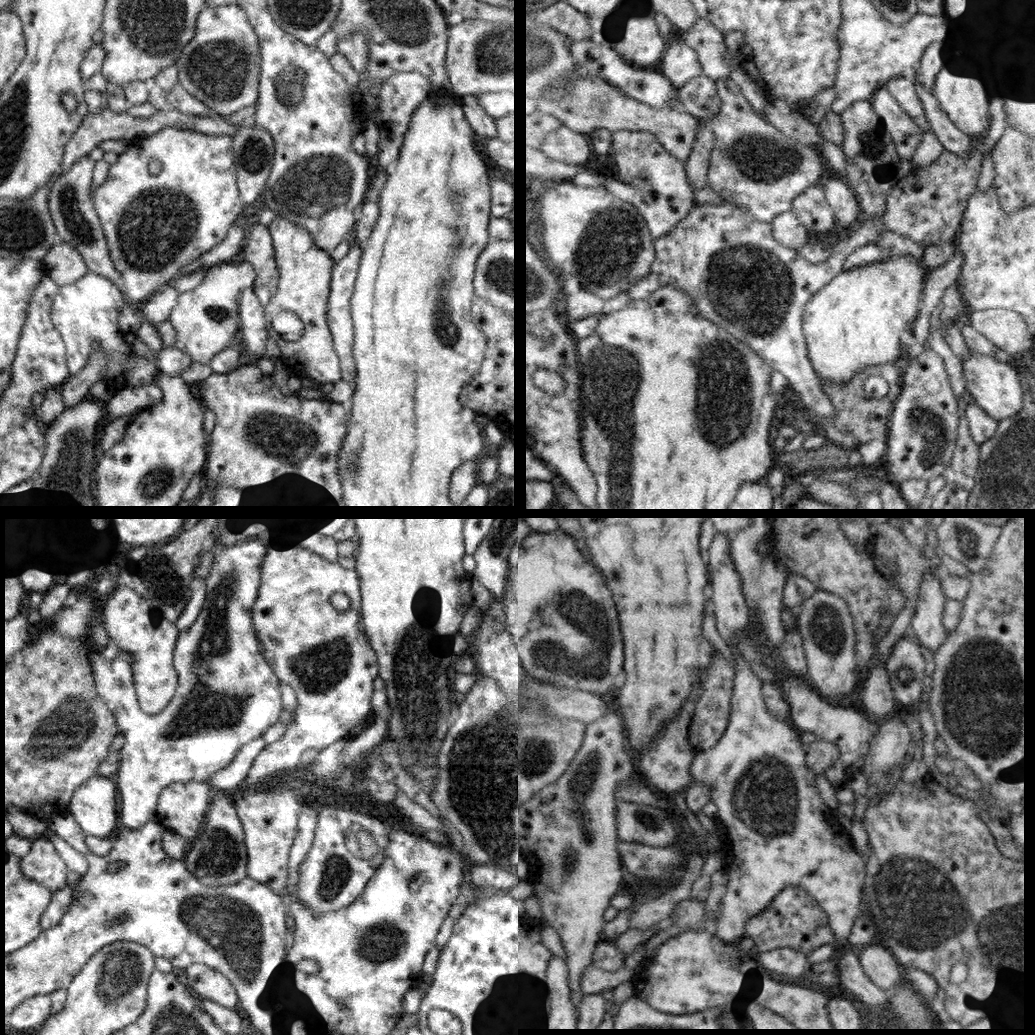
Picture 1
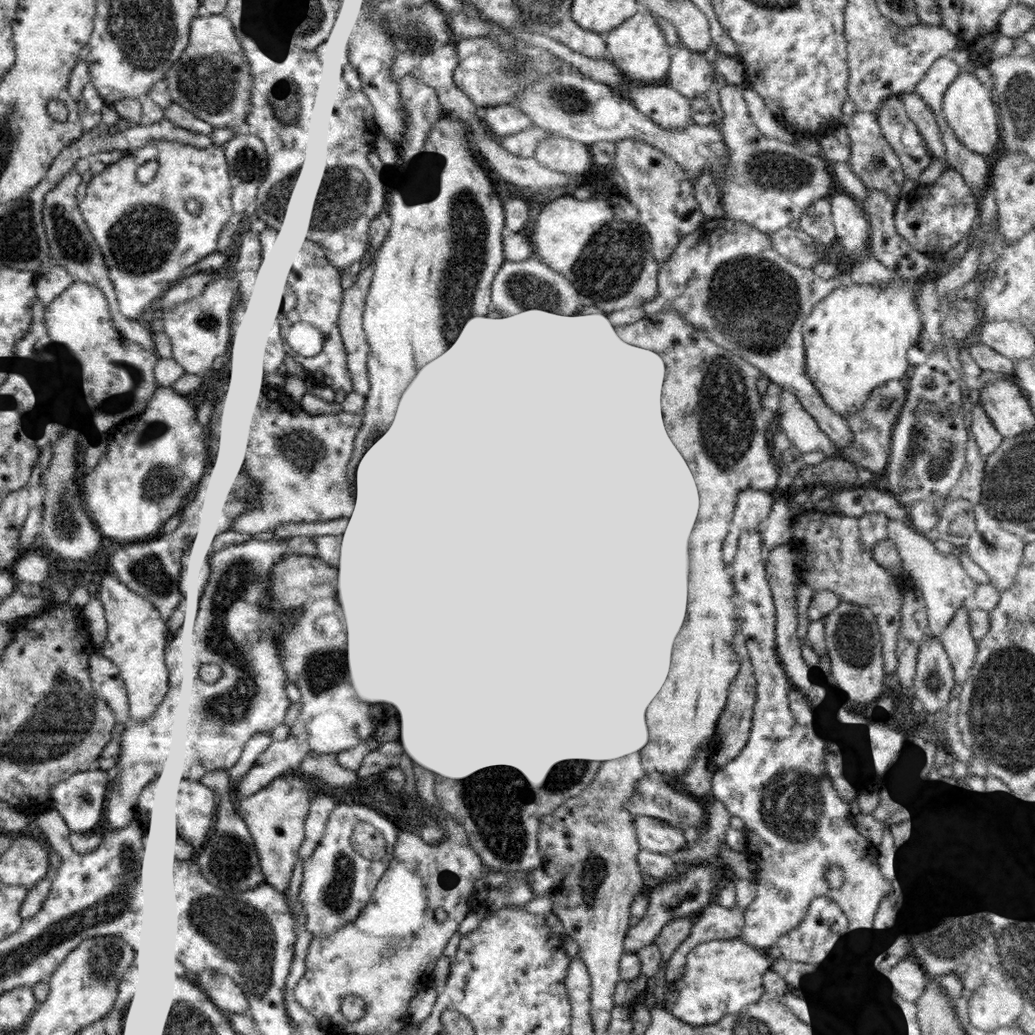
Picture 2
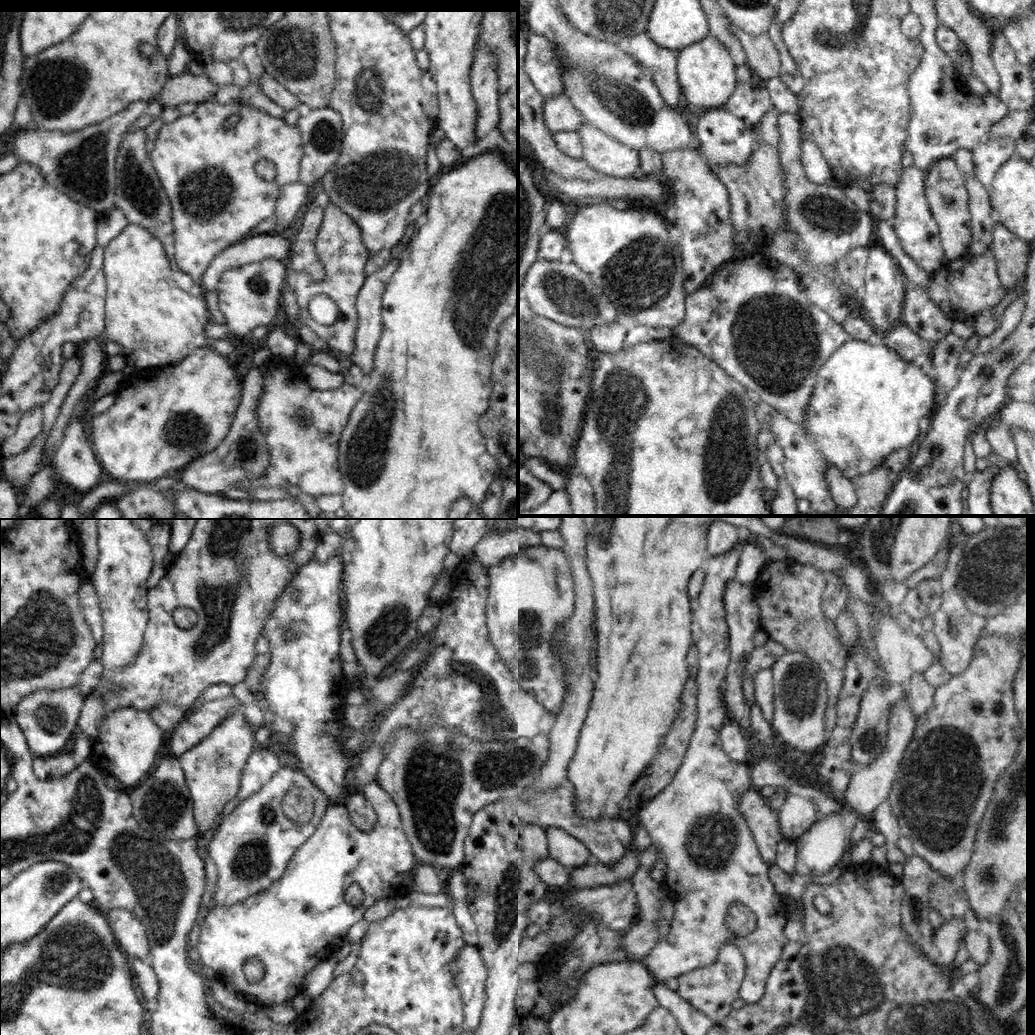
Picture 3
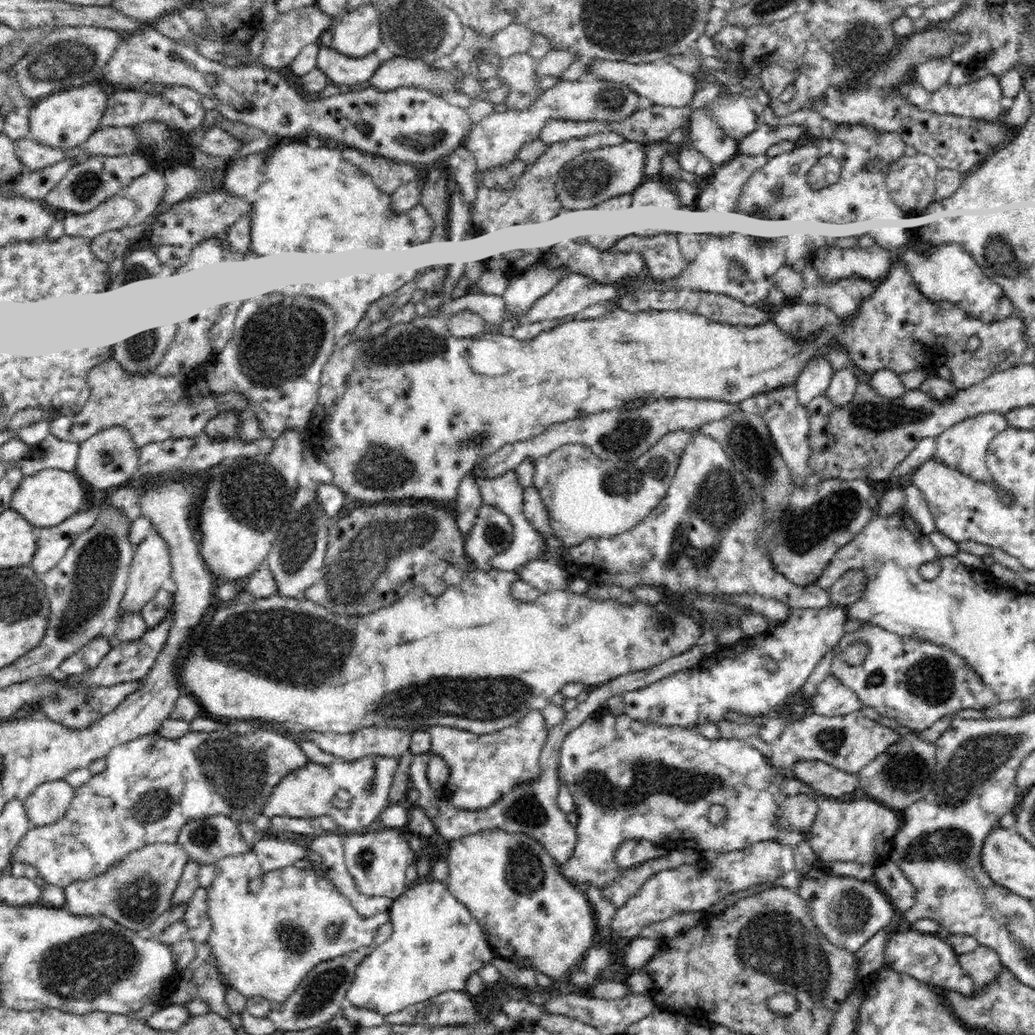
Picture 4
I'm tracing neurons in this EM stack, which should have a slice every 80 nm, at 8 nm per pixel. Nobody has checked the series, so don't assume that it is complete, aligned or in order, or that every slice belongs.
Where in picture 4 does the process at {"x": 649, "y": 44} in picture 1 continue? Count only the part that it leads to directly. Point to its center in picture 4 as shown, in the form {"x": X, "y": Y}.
{"x": 46, "y": 498}

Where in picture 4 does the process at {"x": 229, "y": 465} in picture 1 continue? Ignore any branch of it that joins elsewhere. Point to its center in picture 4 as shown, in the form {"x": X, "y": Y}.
{"x": 484, "y": 768}

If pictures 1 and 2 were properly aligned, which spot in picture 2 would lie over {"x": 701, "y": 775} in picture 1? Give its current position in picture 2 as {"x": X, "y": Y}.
{"x": 727, "y": 785}

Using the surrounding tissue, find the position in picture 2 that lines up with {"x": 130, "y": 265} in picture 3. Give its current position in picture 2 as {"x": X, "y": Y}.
{"x": 77, "y": 323}

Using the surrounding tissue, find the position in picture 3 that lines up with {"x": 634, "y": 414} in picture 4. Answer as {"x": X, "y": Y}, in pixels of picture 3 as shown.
{"x": 584, "y": 663}

